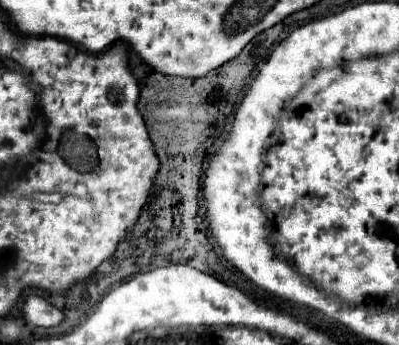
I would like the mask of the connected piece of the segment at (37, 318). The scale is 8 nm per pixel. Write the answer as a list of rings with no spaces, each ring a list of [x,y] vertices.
[[[31,295],[25,301],[23,315],[25,315],[27,323],[37,325],[37,327],[57,327],[65,319],[57,307],[53,307],[43,297],[37,297],[37,295]]]

